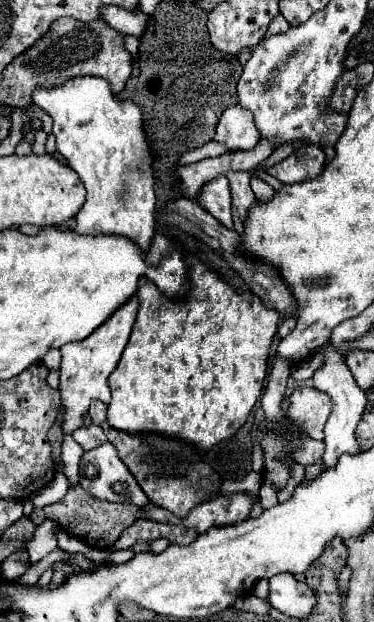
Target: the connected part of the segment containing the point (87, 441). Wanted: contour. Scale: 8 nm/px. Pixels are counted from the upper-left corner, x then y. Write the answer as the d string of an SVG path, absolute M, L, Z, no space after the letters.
M95 424L83 426L83 428L75 430L75 432L73 432L73 438L83 446L85 452L87 452L87 450L93 450L93 448L97 448L97 446L101 446L101 444L107 442L107 438L105 438L105 434L103 434L103 428L101 428L101 426L95 426Z

